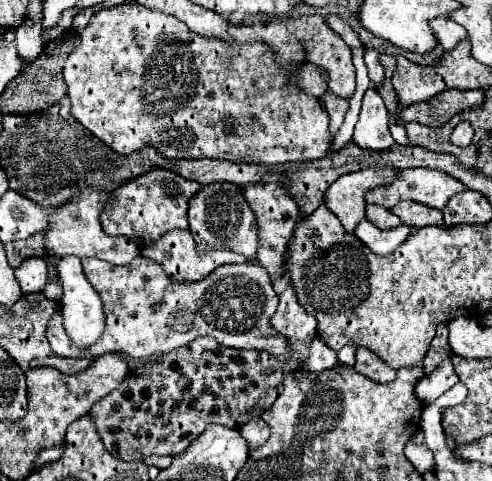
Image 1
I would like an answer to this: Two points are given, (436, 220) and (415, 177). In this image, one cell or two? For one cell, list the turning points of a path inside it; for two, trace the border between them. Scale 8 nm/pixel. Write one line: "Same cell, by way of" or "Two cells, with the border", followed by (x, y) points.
Two cells, with the border (390, 209), (393, 208), (396, 204), (399, 204), (402, 200), (413, 200), (414, 202), (425, 204), (430, 208), (437, 208), (438, 210), (442, 211)

